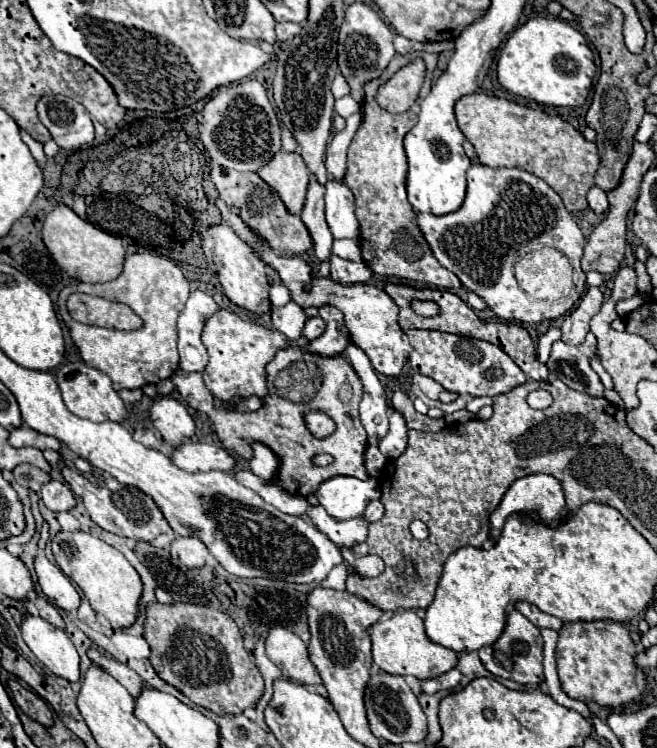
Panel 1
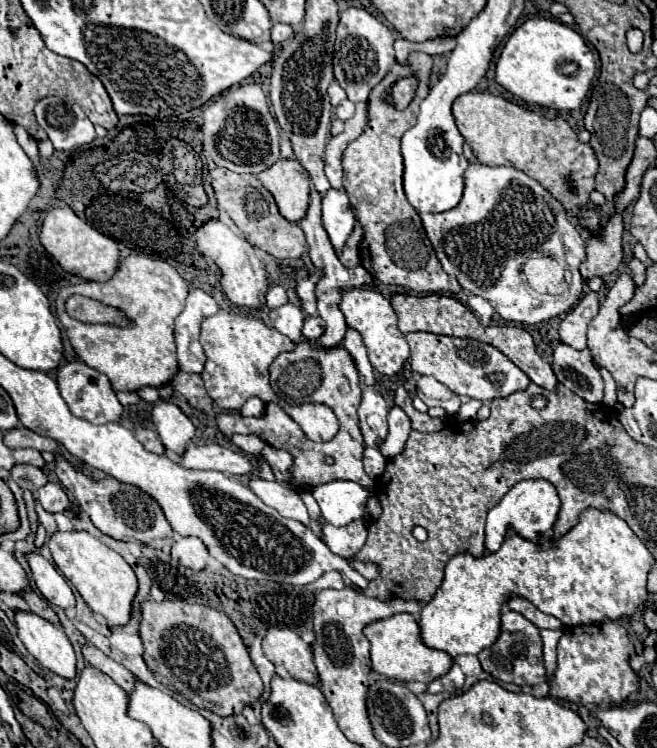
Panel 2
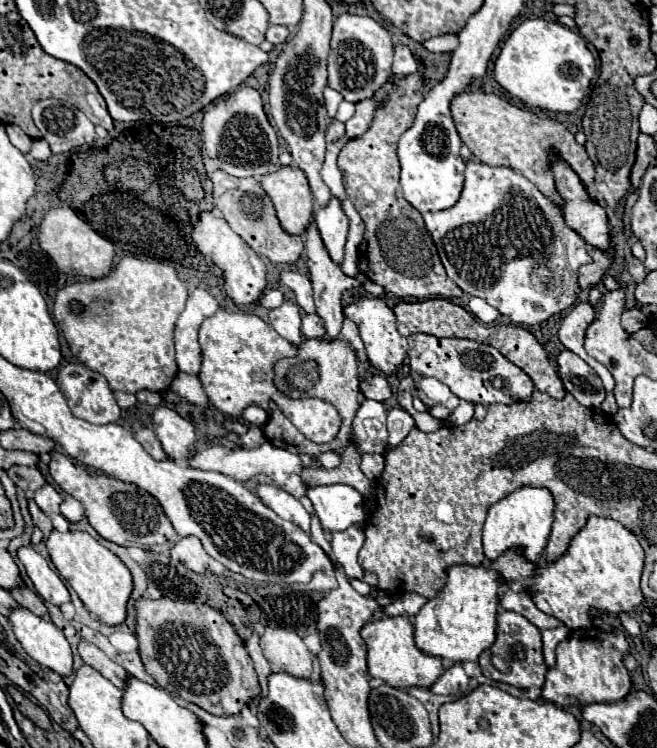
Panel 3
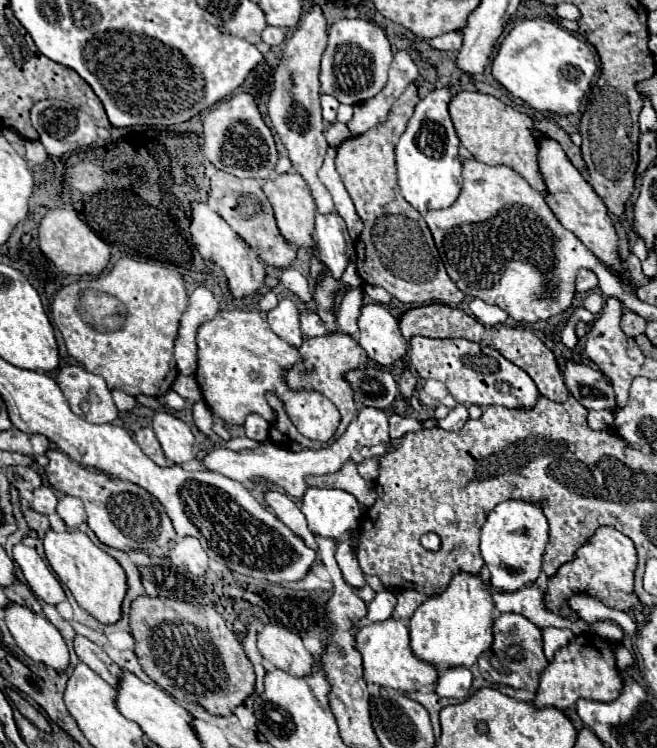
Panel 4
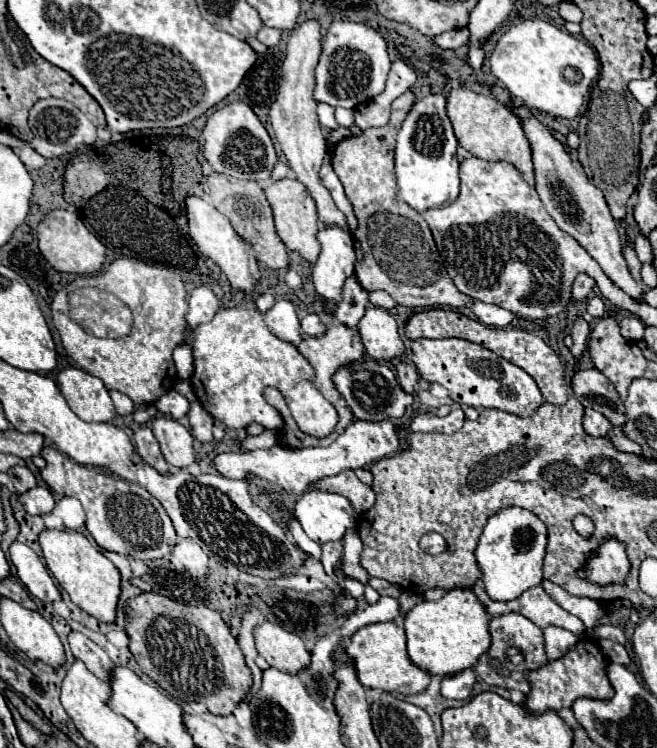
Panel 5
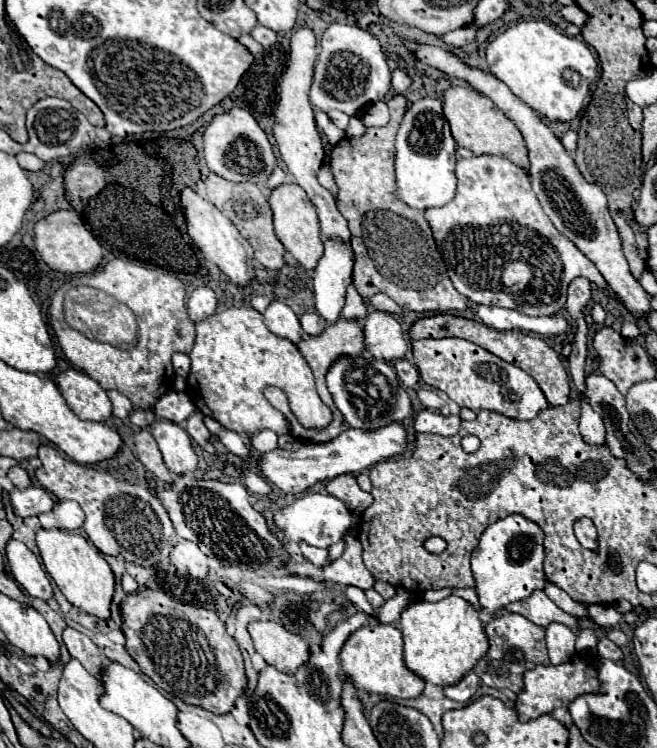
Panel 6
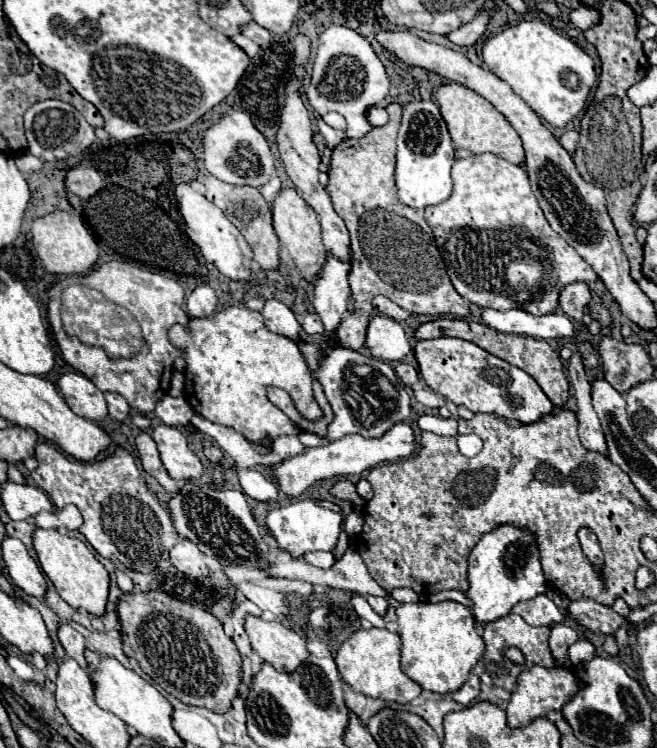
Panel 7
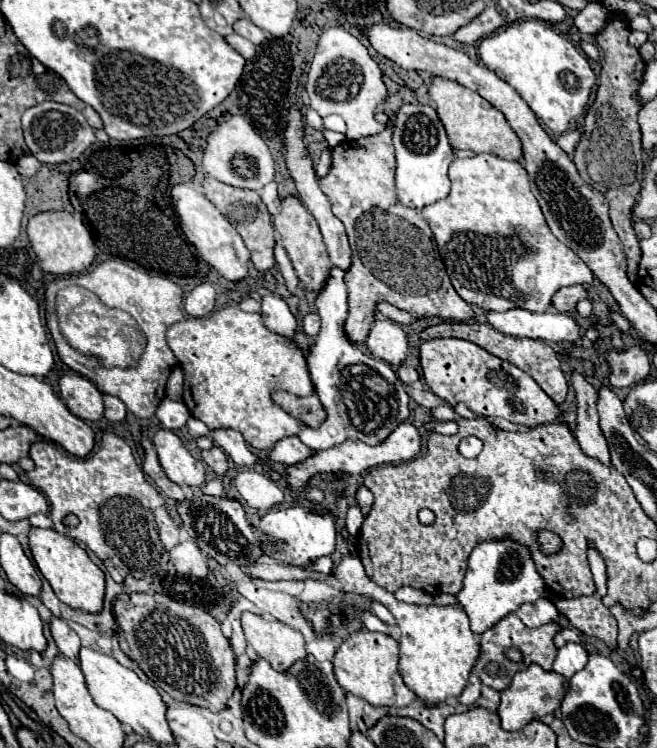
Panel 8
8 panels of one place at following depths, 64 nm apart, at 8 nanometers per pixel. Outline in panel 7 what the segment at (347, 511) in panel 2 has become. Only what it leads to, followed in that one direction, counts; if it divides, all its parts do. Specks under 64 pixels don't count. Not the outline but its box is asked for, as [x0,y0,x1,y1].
[266,498,344,556]

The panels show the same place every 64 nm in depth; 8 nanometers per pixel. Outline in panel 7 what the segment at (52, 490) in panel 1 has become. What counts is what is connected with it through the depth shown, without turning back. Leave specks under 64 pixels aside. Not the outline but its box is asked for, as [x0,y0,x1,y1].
[2,482,54,520]

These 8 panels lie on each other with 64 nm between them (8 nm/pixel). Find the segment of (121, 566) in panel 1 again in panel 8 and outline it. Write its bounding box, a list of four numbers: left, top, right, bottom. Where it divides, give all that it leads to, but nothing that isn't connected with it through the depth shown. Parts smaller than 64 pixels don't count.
[30,528,106,614]

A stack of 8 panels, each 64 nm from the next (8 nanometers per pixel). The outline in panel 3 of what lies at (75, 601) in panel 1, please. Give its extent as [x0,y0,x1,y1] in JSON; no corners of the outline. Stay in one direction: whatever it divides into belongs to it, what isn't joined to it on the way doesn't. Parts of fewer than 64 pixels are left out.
[18,548,70,606]

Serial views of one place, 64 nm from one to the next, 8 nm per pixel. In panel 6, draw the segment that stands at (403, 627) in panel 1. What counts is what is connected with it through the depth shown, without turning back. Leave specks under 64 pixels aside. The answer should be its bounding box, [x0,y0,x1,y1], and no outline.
[340,624,426,698]

